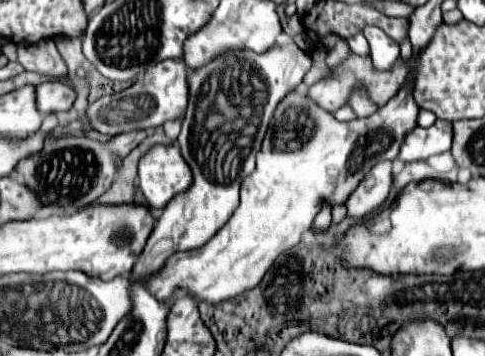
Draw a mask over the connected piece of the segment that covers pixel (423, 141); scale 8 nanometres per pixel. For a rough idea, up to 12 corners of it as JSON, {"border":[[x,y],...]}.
{"border":[[436,120],[414,128],[404,144],[402,162],[426,160],[448,152],[452,124]]}

